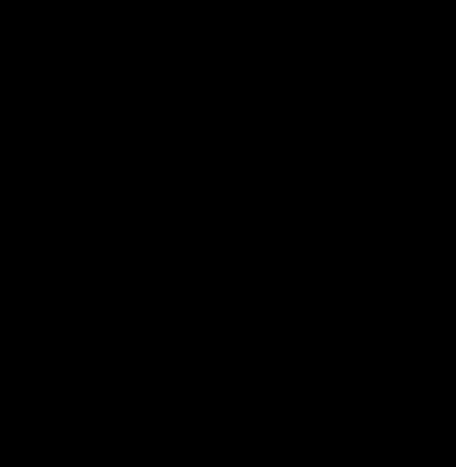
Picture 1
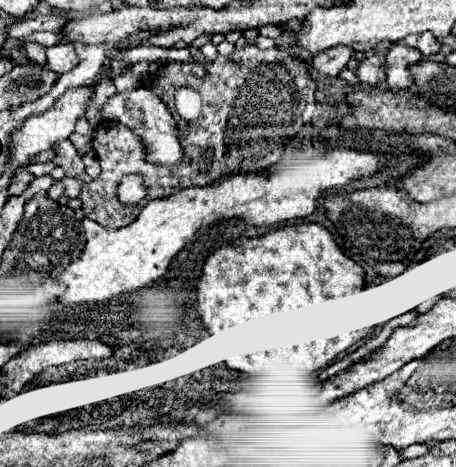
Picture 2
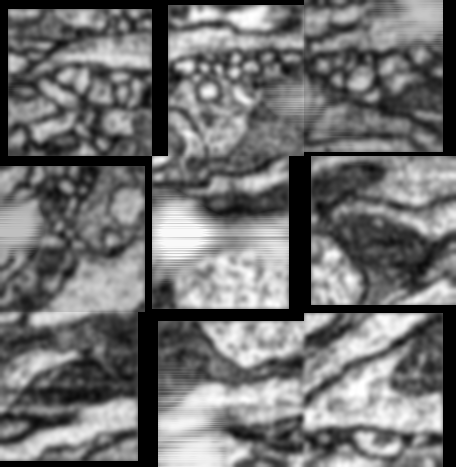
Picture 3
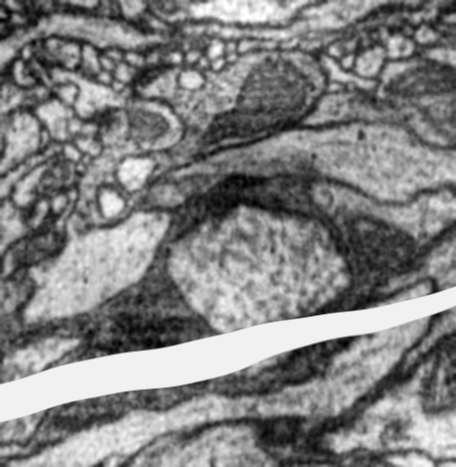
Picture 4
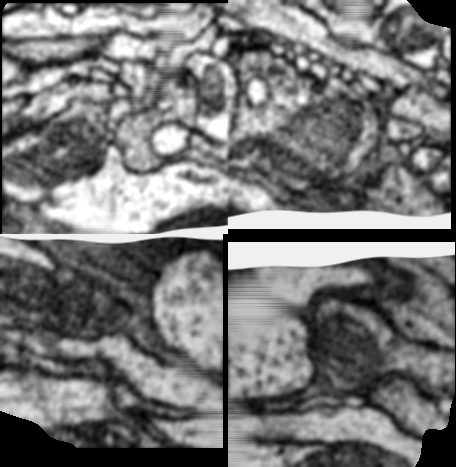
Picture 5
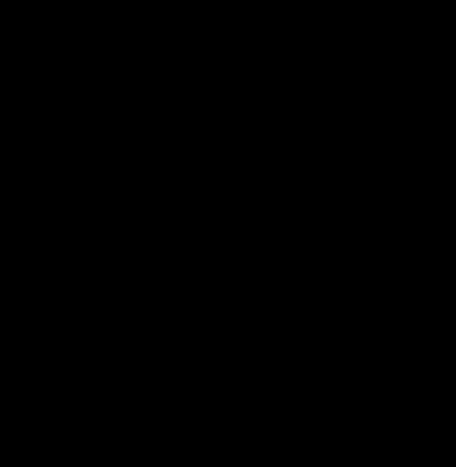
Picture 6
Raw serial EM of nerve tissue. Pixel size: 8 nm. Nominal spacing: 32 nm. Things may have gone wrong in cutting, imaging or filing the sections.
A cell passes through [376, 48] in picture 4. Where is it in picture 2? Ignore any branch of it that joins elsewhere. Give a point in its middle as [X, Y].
[372, 71]

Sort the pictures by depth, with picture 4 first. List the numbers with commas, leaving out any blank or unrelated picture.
4, 3, 5, 2

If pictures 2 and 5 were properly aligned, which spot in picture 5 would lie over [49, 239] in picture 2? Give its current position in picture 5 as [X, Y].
[71, 147]

